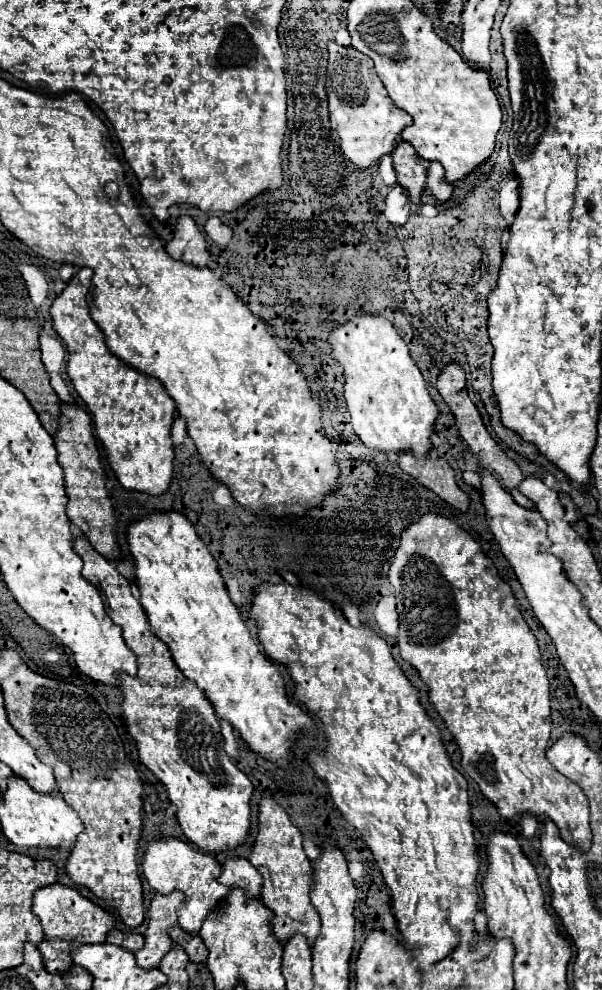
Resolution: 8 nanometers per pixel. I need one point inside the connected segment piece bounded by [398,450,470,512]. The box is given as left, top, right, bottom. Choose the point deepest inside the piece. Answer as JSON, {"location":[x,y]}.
{"location":[435,473]}

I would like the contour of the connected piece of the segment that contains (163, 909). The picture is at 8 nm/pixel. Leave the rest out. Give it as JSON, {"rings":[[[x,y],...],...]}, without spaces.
{"rings":[[[156,892],[150,900],[148,908],[148,928],[144,934],[144,948],[138,950],[136,962],[142,968],[158,968],[162,956],[170,950],[172,938],[168,936],[168,928],[176,924],[176,908],[184,900],[184,894],[160,894]]]}

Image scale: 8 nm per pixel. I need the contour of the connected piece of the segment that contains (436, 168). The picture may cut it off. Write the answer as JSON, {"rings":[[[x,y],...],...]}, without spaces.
{"rings":[[[430,162],[428,164],[428,180],[426,180],[426,190],[430,194],[434,194],[438,200],[446,202],[452,196],[454,186],[444,178],[444,168],[440,166],[440,162]]]}

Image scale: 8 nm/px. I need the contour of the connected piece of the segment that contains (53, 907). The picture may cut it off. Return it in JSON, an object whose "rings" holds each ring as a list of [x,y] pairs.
{"rings":[[[58,882],[36,890],[32,898],[32,910],[40,918],[44,928],[44,940],[38,944],[38,950],[42,954],[44,966],[50,972],[66,972],[70,968],[72,964],[70,946],[68,946],[70,940],[78,944],[98,944],[98,942],[104,942],[108,930],[114,928],[114,918],[104,908],[84,898],[76,888],[70,888]]]}

